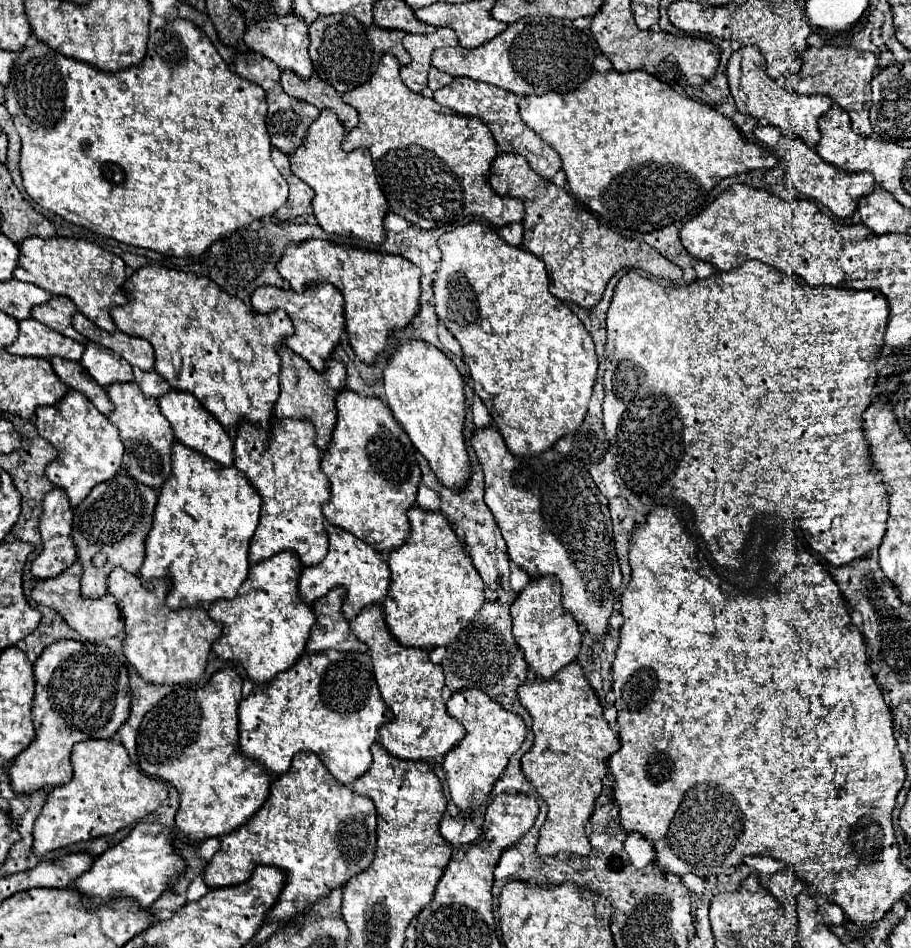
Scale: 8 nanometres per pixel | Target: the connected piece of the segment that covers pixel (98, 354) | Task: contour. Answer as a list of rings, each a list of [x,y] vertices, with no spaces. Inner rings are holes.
[[[92,341],[86,345],[86,351],[84,351],[80,363],[102,387],[134,381],[130,363],[126,363],[120,355],[116,355],[116,353],[108,351],[106,347],[100,347],[98,343],[92,343]]]

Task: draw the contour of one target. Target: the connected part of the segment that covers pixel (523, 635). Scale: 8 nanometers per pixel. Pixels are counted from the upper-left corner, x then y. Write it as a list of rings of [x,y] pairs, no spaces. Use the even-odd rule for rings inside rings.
[[[554,577],[530,581],[512,605],[512,633],[522,649],[528,667],[538,679],[552,679],[562,667],[570,665],[580,651],[580,629],[570,613],[560,603],[560,583]]]

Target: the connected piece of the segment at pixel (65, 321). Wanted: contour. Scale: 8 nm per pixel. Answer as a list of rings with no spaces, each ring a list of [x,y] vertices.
[[[52,297],[48,303],[34,307],[32,317],[44,325],[48,325],[50,329],[76,339],[78,343],[88,343],[86,337],[82,337],[74,327],[72,327],[72,317],[76,315],[76,305],[68,299],[68,297]]]

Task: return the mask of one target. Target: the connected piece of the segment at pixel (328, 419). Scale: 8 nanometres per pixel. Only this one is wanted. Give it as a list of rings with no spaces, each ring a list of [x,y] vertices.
[[[278,345],[278,353],[282,357],[280,369],[280,397],[274,405],[274,415],[280,419],[308,419],[316,427],[316,443],[322,453],[328,451],[332,443],[332,433],[336,427],[336,397],[342,389],[346,389],[346,367],[338,359],[326,361],[326,371],[314,371],[302,357],[294,355],[286,345]]]

